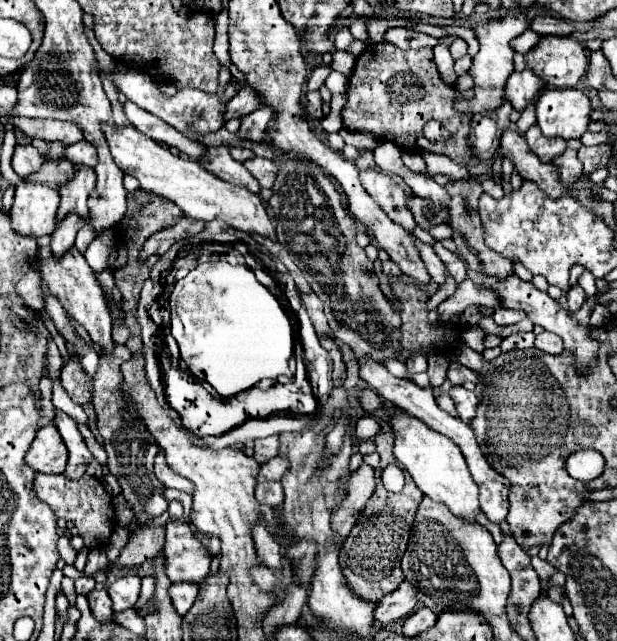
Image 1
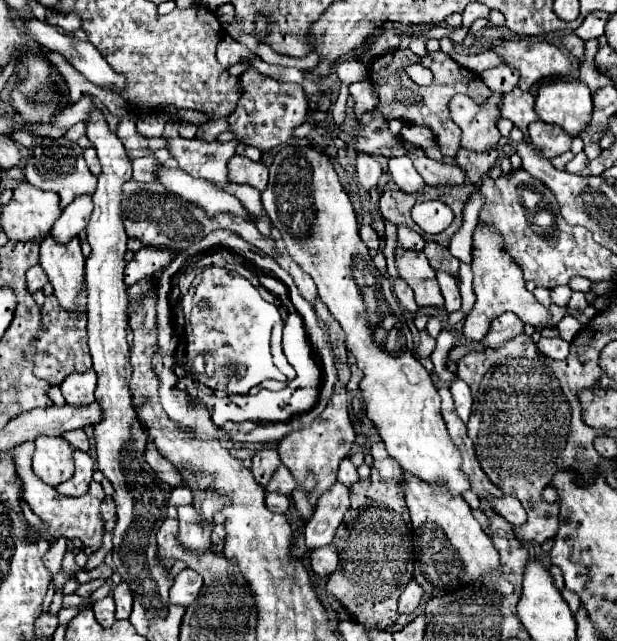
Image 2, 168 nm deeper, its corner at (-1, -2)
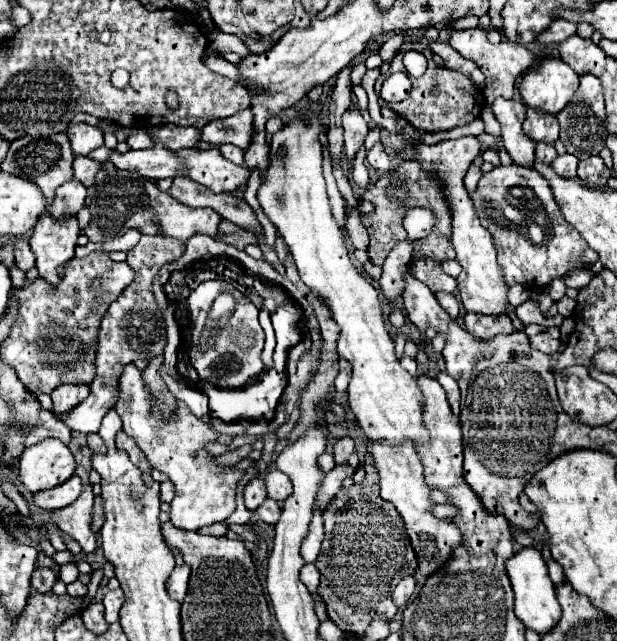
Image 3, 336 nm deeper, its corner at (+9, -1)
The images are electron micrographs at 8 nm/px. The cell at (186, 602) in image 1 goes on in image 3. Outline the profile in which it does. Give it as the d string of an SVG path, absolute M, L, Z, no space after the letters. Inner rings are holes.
M181 564L181 566L175 566L169 580L167 580L167 592L171 598L175 598L177 602L183 602L185 594L187 594L187 582L189 582L189 572L191 568L187 564Z

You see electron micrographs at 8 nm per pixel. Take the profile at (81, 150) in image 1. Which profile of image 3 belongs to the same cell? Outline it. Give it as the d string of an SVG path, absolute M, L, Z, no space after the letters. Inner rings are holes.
M75 156L75 162L73 162L73 174L75 178L83 184L83 186L93 186L95 184L95 176L97 172L101 170L101 164L99 162L93 162L89 160L87 156Z

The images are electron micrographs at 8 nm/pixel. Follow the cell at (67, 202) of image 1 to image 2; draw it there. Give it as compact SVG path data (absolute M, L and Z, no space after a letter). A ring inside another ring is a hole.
M37 137L29 147L29 157L27 163L23 165L23 171L31 185L55 191L61 197L61 209L65 209L79 195L91 195L97 185L97 177L85 165L83 149L75 143L67 143L65 139Z

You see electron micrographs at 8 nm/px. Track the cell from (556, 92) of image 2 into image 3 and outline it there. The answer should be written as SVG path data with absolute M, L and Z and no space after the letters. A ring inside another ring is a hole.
M545 58L537 66L533 66L519 84L523 102L529 108L545 110L549 114L561 112L577 92L577 88L579 74L557 58Z

